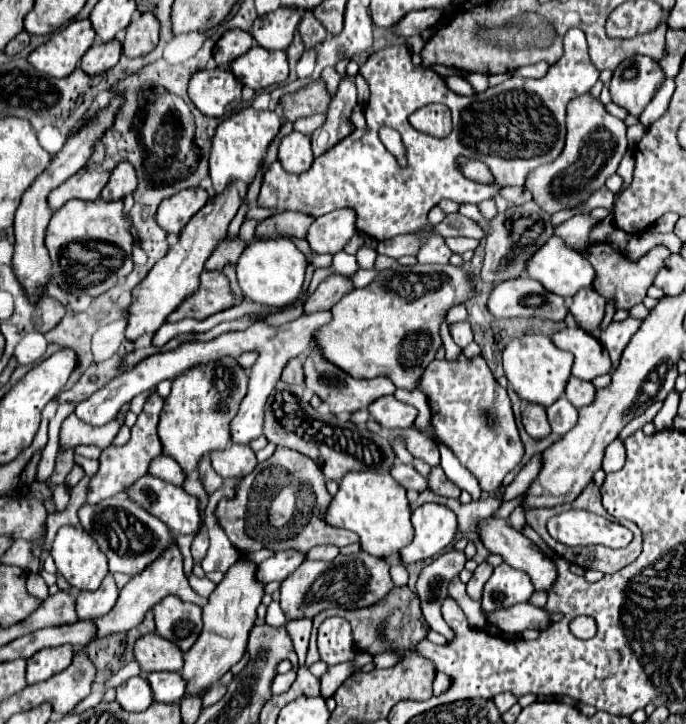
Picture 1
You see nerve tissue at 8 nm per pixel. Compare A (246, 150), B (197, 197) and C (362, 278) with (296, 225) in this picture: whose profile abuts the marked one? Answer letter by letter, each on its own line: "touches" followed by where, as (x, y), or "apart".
A: apart
B: apart
C: apart

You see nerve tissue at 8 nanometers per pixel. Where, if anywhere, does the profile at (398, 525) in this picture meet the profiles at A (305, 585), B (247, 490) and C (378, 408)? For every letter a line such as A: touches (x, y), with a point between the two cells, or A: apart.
A: touches (372, 554)
B: touches (337, 527)
C: apart

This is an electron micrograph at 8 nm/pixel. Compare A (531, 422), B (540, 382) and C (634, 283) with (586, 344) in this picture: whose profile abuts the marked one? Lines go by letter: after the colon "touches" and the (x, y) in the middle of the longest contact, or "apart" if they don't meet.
A: apart
B: touches (564, 350)
C: apart

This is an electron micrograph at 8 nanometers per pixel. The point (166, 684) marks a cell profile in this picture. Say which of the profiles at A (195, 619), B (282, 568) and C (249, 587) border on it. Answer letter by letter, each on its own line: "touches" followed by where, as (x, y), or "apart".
A: apart
B: apart
C: touches (185, 683)

